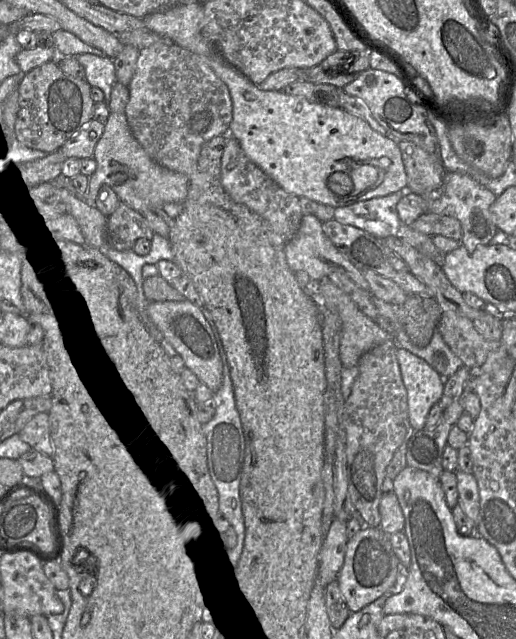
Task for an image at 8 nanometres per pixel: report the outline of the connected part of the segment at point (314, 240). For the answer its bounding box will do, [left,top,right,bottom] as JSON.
[285,215,368,289]

